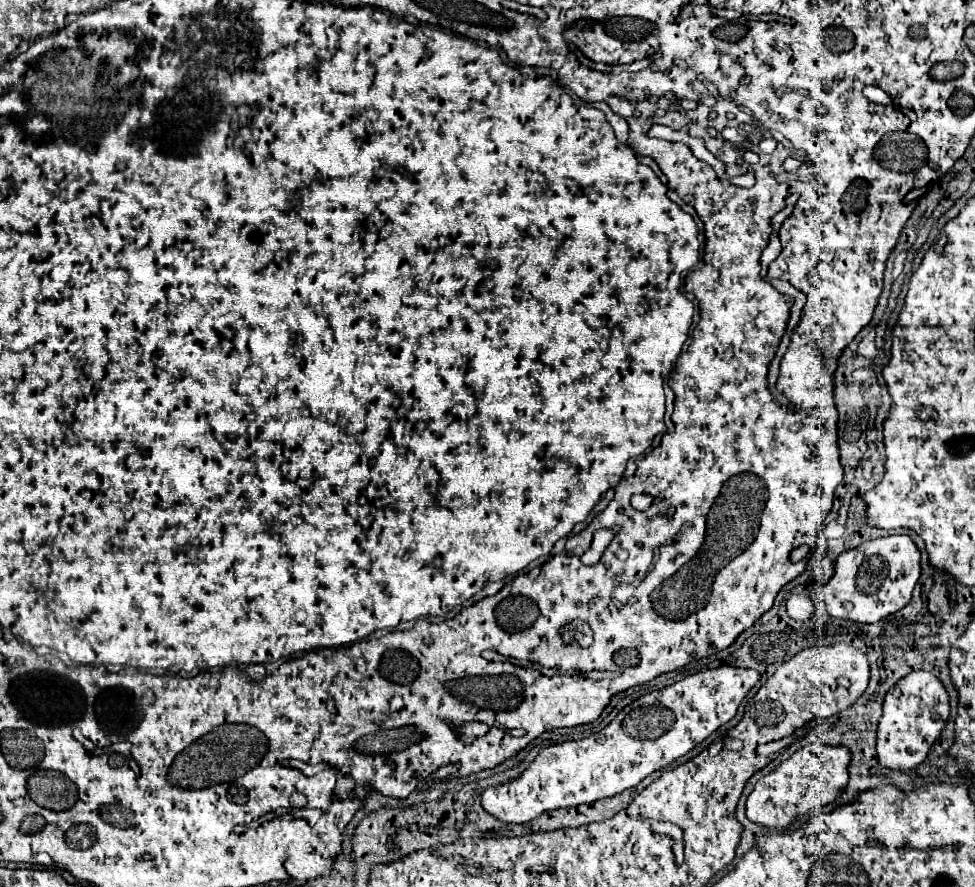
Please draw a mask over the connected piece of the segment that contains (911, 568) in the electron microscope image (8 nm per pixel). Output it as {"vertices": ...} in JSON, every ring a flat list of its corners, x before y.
{"vertices":[[886,536,864,542,836,558,834,576,820,588,820,600,834,618,872,624,904,608,920,578,920,552,908,536]]}

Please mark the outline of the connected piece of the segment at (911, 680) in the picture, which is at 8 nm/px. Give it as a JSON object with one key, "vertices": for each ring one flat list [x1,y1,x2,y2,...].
{"vertices":[[910,672,884,698,884,714,878,724,878,762,894,770,912,770,924,762,930,746,950,718,950,698,944,684,932,672]]}

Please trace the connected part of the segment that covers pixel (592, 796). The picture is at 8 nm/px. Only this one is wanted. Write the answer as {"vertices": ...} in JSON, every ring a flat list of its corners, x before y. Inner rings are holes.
{"vertices":[[720,666,654,690,628,704,592,738,544,748,518,780,484,790,482,806,502,822,524,824,548,810,596,802,634,788,646,776,688,754,716,728,732,720,740,702,758,680,760,674,756,670]]}

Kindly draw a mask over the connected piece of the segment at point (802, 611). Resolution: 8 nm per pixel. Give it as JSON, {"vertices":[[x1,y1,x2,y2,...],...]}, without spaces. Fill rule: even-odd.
{"vertices":[[792,594,786,606,788,606,788,616,794,620,808,620,814,614,814,602,806,594]]}

